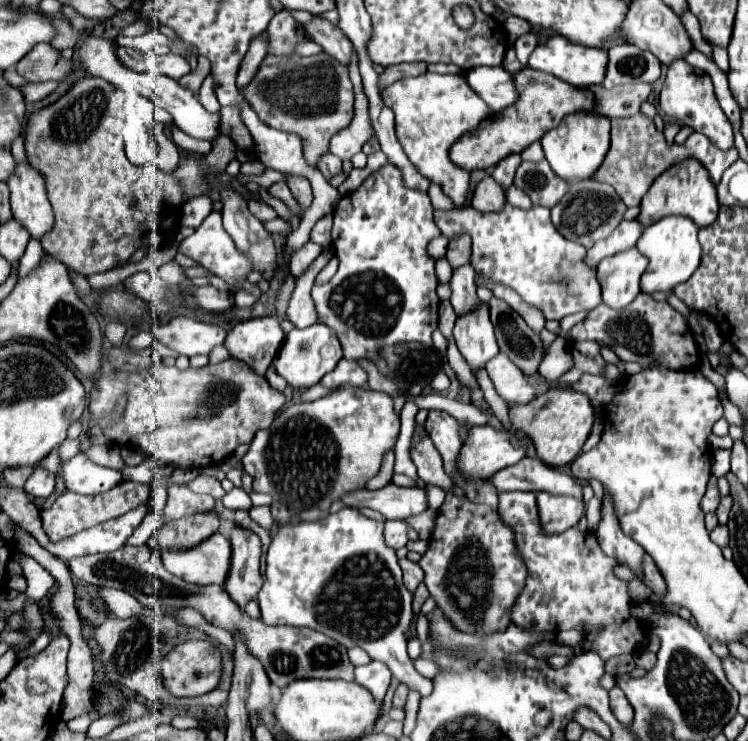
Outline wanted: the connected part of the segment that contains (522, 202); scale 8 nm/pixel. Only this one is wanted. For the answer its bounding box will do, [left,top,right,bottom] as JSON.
[506,187,532,209]

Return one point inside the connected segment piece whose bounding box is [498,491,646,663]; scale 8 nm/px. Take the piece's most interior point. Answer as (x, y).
(571, 584)

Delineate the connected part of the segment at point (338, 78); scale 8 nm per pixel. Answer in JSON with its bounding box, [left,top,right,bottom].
[244,53,354,165]

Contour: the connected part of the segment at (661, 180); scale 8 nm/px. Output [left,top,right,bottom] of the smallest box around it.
[640,159,720,227]

